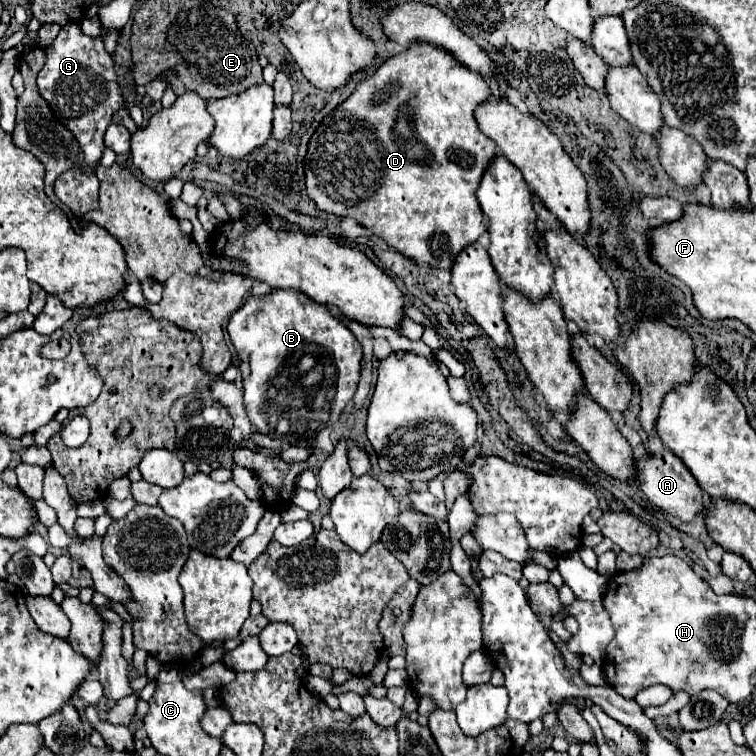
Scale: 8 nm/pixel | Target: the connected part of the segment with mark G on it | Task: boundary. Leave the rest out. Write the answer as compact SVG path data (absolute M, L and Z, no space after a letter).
M77 23L65 25L59 31L53 45L45 49L45 53L47 61L39 71L37 87L45 97L45 101L51 105L51 109L55 111L55 117L77 137L85 153L83 165L95 163L105 149L103 135L107 125L111 123L111 115L119 111L123 105L121 87L113 71L113 59L105 51L103 41L87 37Z

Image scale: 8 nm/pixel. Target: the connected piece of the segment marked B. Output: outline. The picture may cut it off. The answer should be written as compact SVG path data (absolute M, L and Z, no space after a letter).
M277 289L269 295L249 297L229 319L229 339L239 355L239 369L243 375L245 407L253 429L283 439L287 443L313 439L331 419L339 419L347 401L353 397L359 383L359 363L363 357L361 343L355 335L335 319L325 305L315 303L305 293L293 289Z

